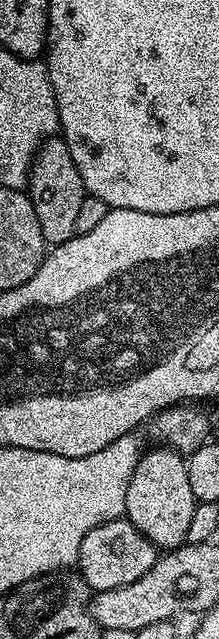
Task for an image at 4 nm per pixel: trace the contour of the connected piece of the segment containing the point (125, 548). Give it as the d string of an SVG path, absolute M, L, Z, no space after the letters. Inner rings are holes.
M126 519L117 521L106 521L104 525L93 527L85 539L81 539L81 551L77 562L77 572L83 576L87 586L95 593L109 591L113 587L125 587L125 583L134 583L136 579L141 579L149 567L157 559L155 544L133 523Z

